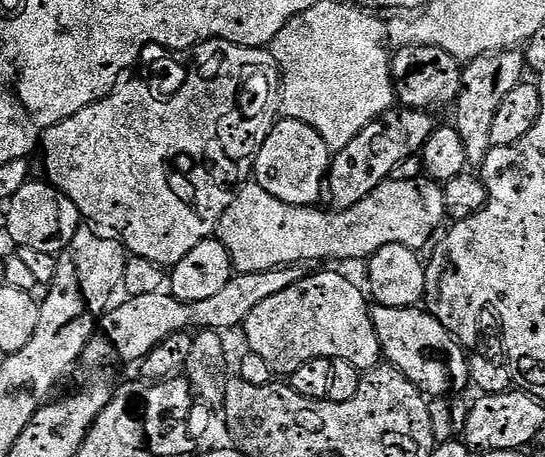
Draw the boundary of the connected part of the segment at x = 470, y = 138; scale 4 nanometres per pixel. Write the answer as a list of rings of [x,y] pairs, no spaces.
[[[520,49],[493,51],[487,55],[479,55],[476,59],[467,60],[461,73],[461,91],[458,93],[454,109],[456,132],[462,137],[462,145],[469,156],[483,157],[488,154],[488,130],[494,125],[494,113],[498,113],[498,105],[506,101],[506,93],[514,89],[525,78],[526,64],[524,53]]]

